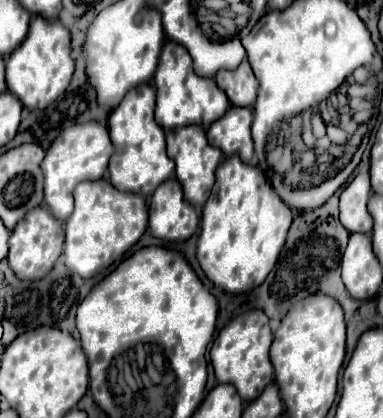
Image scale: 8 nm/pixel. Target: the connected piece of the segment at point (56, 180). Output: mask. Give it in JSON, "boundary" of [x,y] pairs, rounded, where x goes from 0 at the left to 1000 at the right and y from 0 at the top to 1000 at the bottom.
{"boundary":[[[225,289],[188,299],[136,337],[110,385],[115,409],[115,486],[141,519],[172,524],[188,510],[188,457],[209,433],[245,433],[277,414],[282,380],[292,371],[292,337],[282,328],[282,304],[256,289]]]}

